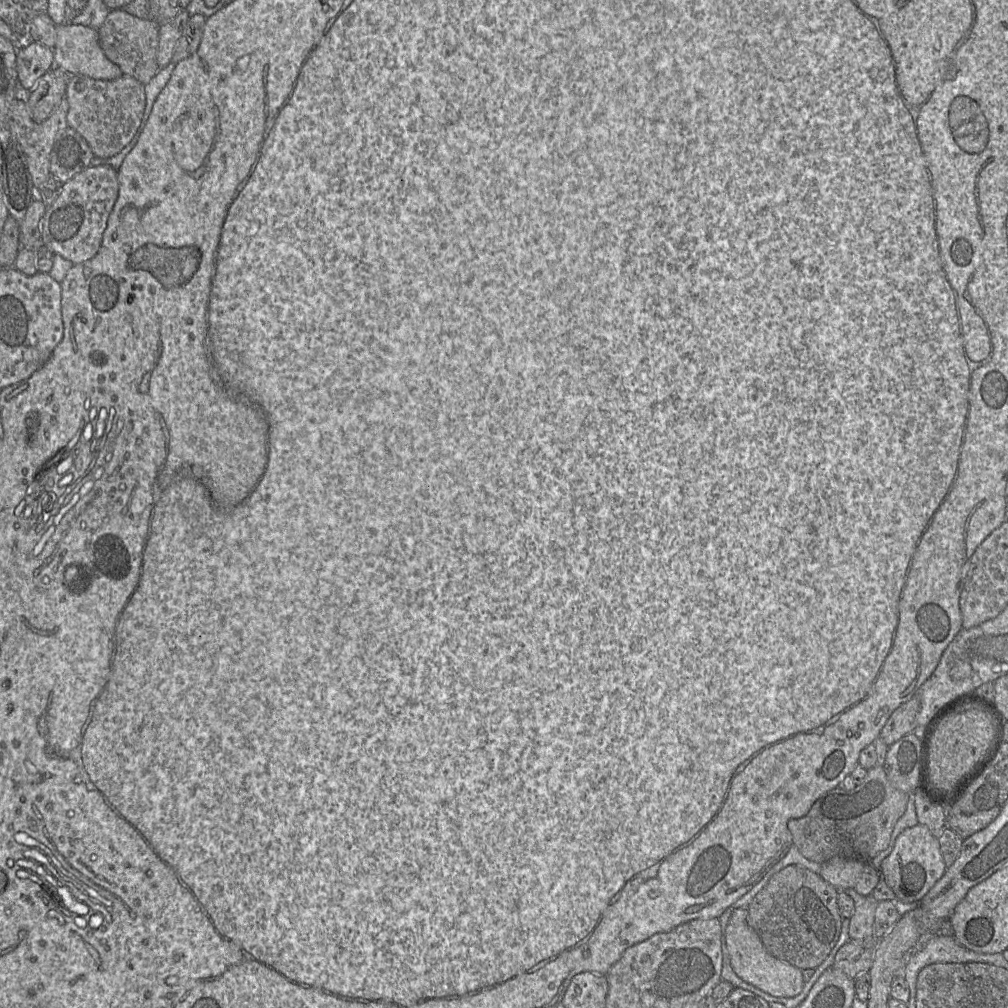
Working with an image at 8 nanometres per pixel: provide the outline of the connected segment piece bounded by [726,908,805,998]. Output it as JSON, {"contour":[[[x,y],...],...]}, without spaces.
{"contour":[[[748,909],[733,911],[726,928],[726,945],[733,970],[745,982],[776,997],[792,998],[802,991],[805,983],[802,970],[767,952],[759,935],[748,923]]]}

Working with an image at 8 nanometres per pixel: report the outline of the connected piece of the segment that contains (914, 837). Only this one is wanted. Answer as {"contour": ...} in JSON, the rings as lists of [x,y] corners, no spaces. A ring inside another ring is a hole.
{"contour":[[[920,823],[904,829],[891,853],[882,861],[880,874],[895,894],[895,901],[904,909],[914,907],[946,872],[938,838]]]}

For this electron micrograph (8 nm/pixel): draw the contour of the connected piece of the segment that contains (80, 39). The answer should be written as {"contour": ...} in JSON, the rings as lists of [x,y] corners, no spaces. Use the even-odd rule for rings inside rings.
{"contour":[[[71,22],[57,25],[53,53],[54,67],[68,75],[82,75],[96,80],[114,80],[124,75],[121,69],[106,57],[99,44],[99,32],[91,27]]]}

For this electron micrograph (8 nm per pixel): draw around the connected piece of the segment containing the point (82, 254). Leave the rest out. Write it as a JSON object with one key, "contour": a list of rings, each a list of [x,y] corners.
{"contour":[[[109,165],[89,166],[63,183],[56,200],[46,208],[40,243],[73,264],[93,258],[101,245],[108,217],[118,196],[117,171]]]}

